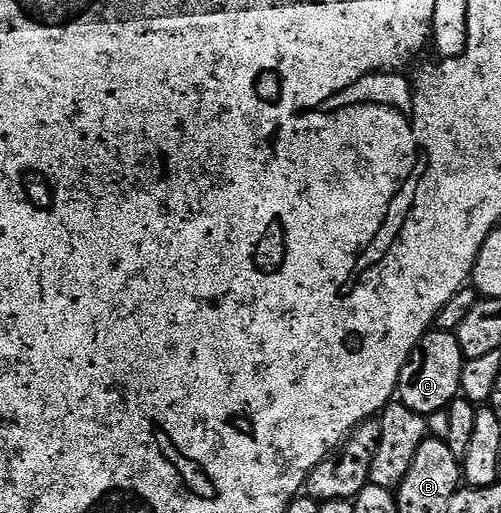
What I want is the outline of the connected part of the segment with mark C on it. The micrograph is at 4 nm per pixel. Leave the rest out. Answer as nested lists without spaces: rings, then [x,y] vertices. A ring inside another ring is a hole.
[[[430,330],[421,337],[421,341],[411,351],[409,361],[405,361],[405,365],[399,374],[399,389],[397,392],[398,402],[403,403],[409,409],[413,409],[413,413],[434,417],[435,414],[446,412],[454,399],[460,398],[461,392],[461,373],[464,365],[463,350],[459,344],[458,334],[454,331],[437,331]]]

